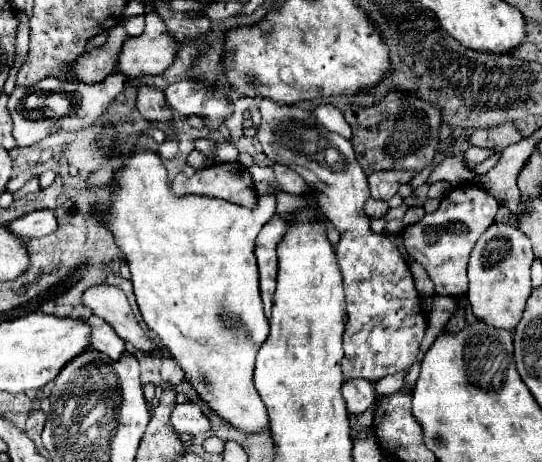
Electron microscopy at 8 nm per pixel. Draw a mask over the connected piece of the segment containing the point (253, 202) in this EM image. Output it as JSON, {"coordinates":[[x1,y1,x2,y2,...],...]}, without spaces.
{"coordinates":[[240,162,212,164,208,168,196,170,192,178,178,174,172,182,172,192,176,196,196,194,224,198,234,204,254,210,258,206,258,196,254,190,254,180,246,166]]}

